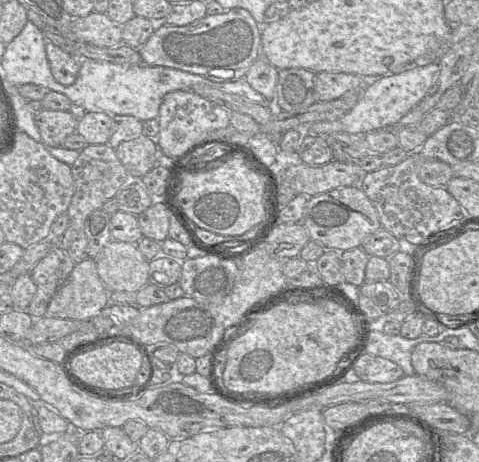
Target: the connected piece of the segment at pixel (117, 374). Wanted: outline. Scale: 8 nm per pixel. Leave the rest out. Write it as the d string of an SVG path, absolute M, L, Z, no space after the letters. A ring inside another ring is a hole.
M116 342L75 357L73 372L89 386L121 391L132 388L142 370L143 358L131 344Z

